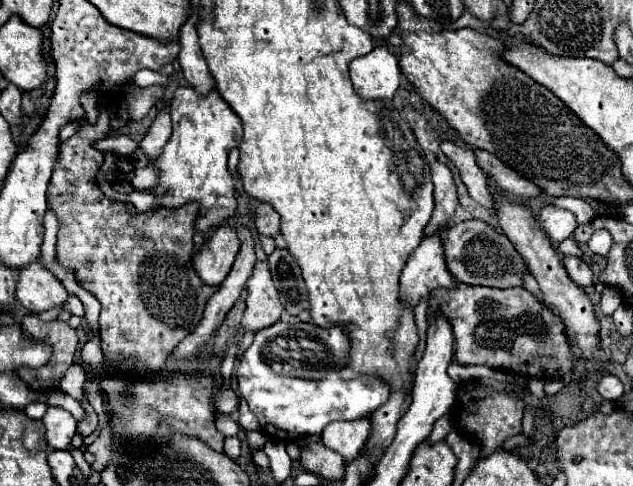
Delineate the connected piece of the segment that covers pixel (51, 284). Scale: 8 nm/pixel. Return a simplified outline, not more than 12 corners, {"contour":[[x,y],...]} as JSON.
{"contour":[[41,263],[19,271],[17,299],[29,313],[61,307],[69,293]]}

